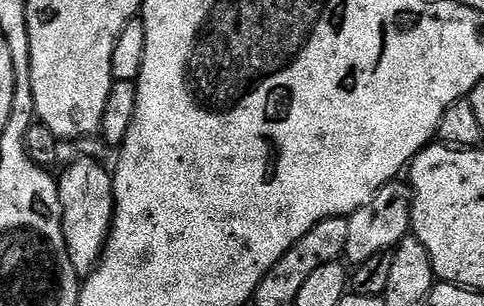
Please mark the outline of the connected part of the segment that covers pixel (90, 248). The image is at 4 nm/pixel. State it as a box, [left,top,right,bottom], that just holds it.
[60,157,113,278]

